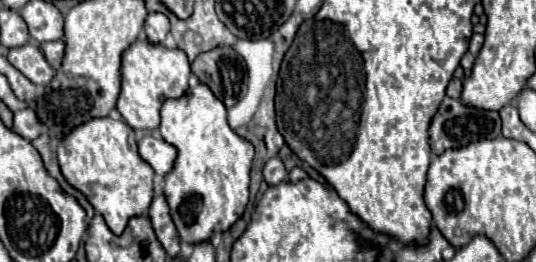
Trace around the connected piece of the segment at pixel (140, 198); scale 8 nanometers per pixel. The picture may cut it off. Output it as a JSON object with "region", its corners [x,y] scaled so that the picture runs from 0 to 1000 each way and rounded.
{"region":[[[190,447],[142,485],[108,546],[108,622],[119,683],[168,767],[175,805],[194,828],[209,889],[228,897],[246,828],[276,813],[287,752],[287,653],[261,607],[250,492],[231,462]]]}

